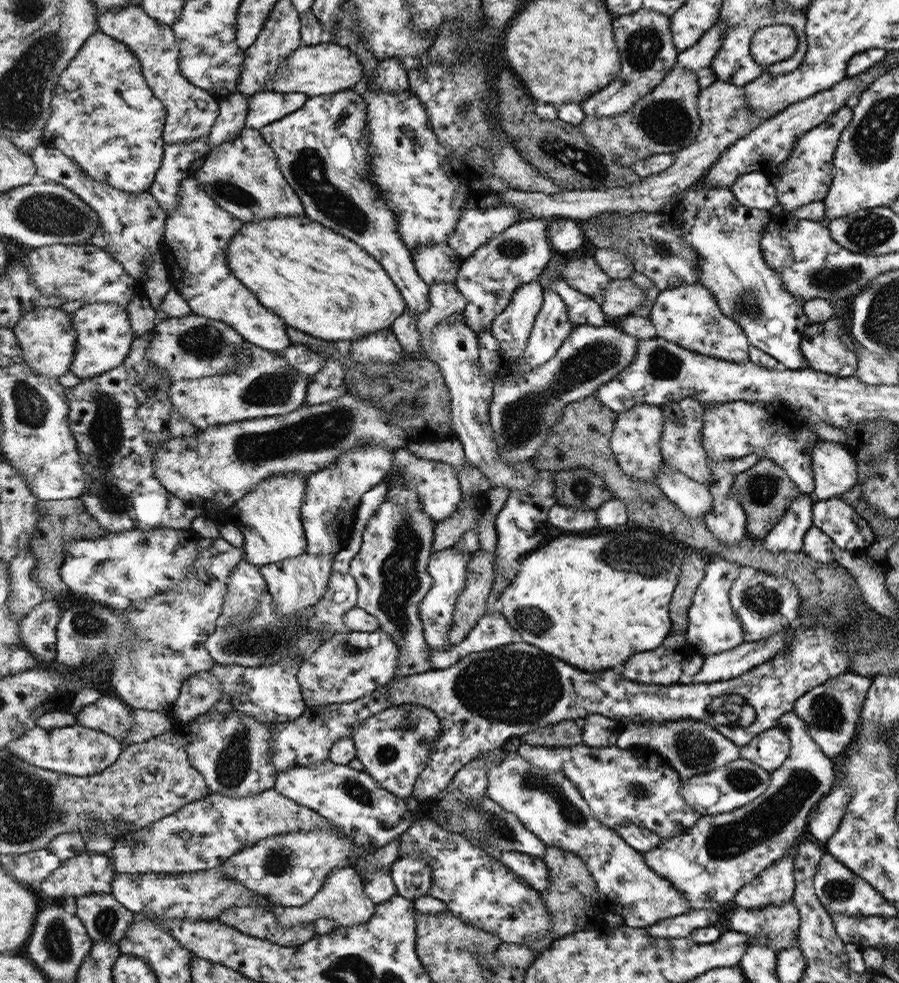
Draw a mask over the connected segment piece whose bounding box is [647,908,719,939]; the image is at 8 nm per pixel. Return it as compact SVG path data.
M713 909L689 911L680 916L657 922L647 927L648 934L654 938L687 938L696 929L714 925L718 913Z

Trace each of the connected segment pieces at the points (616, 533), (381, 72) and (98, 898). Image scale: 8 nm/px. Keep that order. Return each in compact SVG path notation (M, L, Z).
M632 522L597 530L604 534L586 538L562 535L522 556L517 563L515 577L498 601L499 612L515 630L518 641L538 646L540 650L548 650L548 654L562 658L564 662L570 662L570 666L578 666L586 672L598 672L618 666L636 652L654 650L664 645L665 638L673 628L668 606L671 605L670 598L673 598L672 594L680 580L680 566L690 553L696 551L693 547L675 540L672 534L636 526Z
M399 57L379 62L373 70L371 90L375 92L404 92L409 90L409 75Z
M114 893L112 894L93 894L76 898L78 904L77 915L82 918L88 927L90 936L95 943L104 941L110 943L121 943L128 937L132 925L137 921L137 913L124 906Z

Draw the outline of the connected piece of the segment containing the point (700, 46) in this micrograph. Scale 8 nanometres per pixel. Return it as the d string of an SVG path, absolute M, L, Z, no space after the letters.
M719 22L701 37L696 45L688 50L678 52L677 64L684 66L686 70L698 72L711 66L713 56L718 52L723 41L723 34L727 29L725 22Z

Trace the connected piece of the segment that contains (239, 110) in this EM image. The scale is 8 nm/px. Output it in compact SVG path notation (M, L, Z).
M234 92L220 102L217 120L211 128L207 143L214 149L233 138L236 138L246 126L249 112L248 94Z

